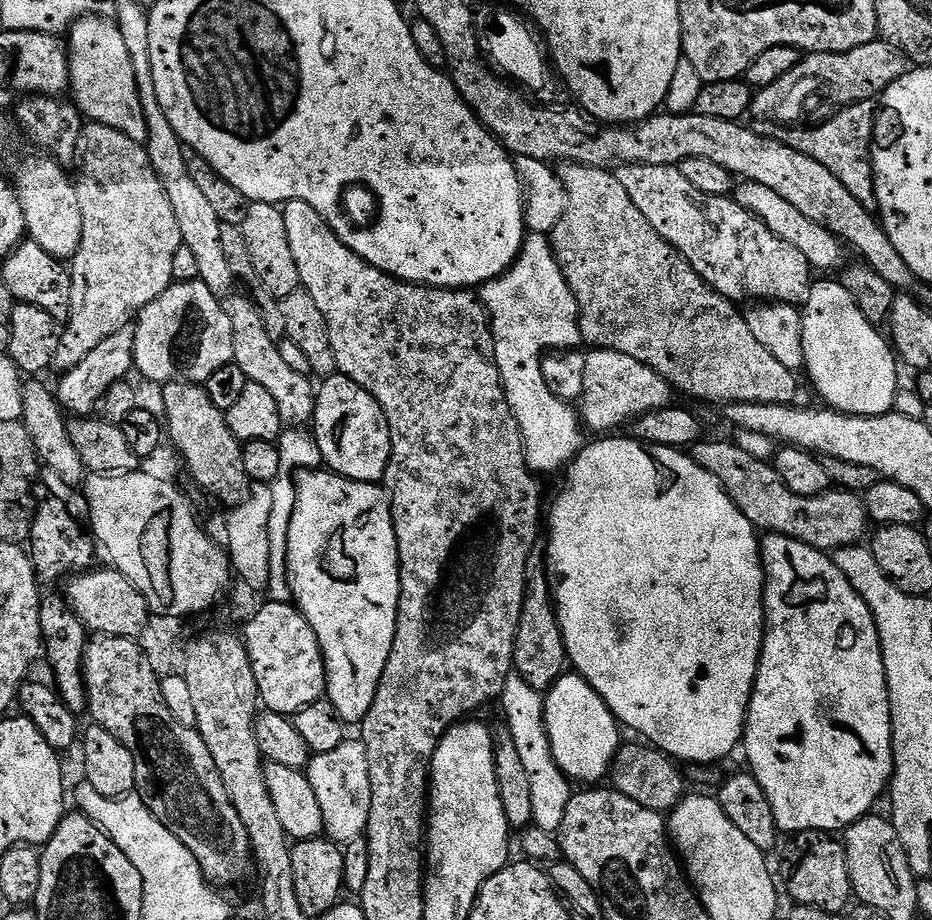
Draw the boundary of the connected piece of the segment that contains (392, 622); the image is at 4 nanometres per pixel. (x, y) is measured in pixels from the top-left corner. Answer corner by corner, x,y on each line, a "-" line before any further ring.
301,470
295,473
294,483
296,501
294,502
294,514
290,518
288,534
288,585
292,591
292,600
305,616
306,622
313,628
320,643
327,680
326,699
332,703
334,710
338,710
345,725
359,725
366,718
370,706
374,706
374,694
378,694
378,682
382,678
382,670
386,670
386,662
390,658
390,650
394,646
394,634
396,633
396,619
400,605
400,555
392,521
392,503
388,501
388,493
380,484
347,480
345,476
340,476
337,472

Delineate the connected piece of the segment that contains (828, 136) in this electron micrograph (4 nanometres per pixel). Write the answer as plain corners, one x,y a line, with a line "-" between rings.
863,100
857,104
843,105
825,124
817,128
800,128
801,126
781,126
775,122
764,122
758,130
763,136
775,136
786,146
814,158
814,162
822,162
862,206
876,208
876,183
872,169
872,135
876,129
876,100

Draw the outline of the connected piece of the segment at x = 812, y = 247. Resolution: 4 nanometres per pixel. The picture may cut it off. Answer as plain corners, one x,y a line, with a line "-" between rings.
746,180
735,185
734,199
738,202
738,206
742,206
750,214
754,214
759,220
764,221
765,226
775,236
782,238
782,242
790,242
790,246
794,246
794,250
800,251
806,257
808,265
817,273
831,273
828,272
831,268
839,269
845,263
846,248
842,241
834,234
830,234
830,230
826,230
826,226
818,226
818,222
806,218
806,214
800,213
791,202
786,202
786,198
781,198
774,190
753,180

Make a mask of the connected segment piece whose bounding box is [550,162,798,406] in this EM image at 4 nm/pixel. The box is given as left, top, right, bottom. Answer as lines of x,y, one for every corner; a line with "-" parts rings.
571,162
561,163
558,171
560,181
566,186
568,209
566,214
562,214
562,222
558,222
556,229
550,233
550,239
554,254
560,263
560,269
570,290
576,295
576,301
580,307
580,338
585,345
592,344
588,346
593,349
605,348
614,350
618,354
627,354
629,358
634,358
634,362
642,362
642,366
650,366
650,370
658,373
667,384
672,385
677,393
685,392
686,395
693,396
693,401
696,402
707,402
712,406
727,406
730,404
791,405
795,401
792,399
796,396
797,373
786,370
786,366
782,366
782,362
778,362
778,358
774,358
774,354
769,354
754,338
745,313
739,312
736,309
739,307
733,301
713,290
692,269
690,262
686,262
683,254
670,242
666,242
666,238
662,238
662,234
658,234
658,230
654,230
654,226
650,226
650,222
646,222
642,210
638,210
638,206
634,206
634,202
630,202
630,194
626,194
622,182
618,182
615,171
607,168
591,168
585,164

